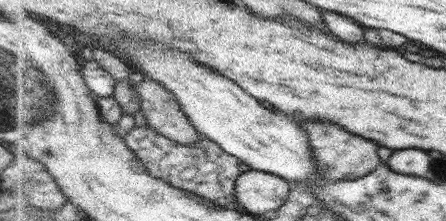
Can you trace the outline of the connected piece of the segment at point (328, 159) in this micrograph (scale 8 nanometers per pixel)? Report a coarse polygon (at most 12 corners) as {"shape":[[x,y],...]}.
{"shape":[[335,122],[304,125],[318,176],[365,178],[384,163],[377,142]]}

